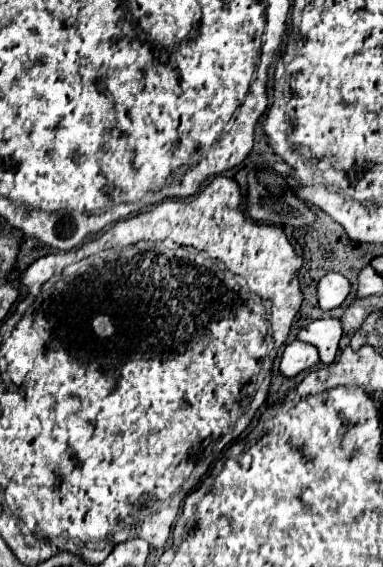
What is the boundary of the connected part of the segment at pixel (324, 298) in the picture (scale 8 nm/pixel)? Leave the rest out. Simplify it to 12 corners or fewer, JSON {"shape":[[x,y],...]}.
{"shape":[[328,273],[318,283],[318,305],[336,309],[350,295],[350,281]]}

